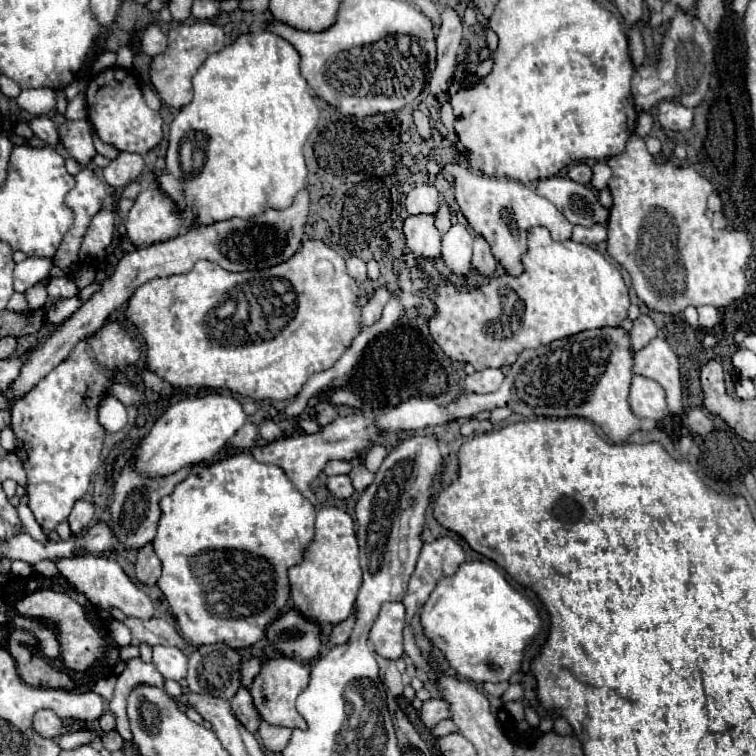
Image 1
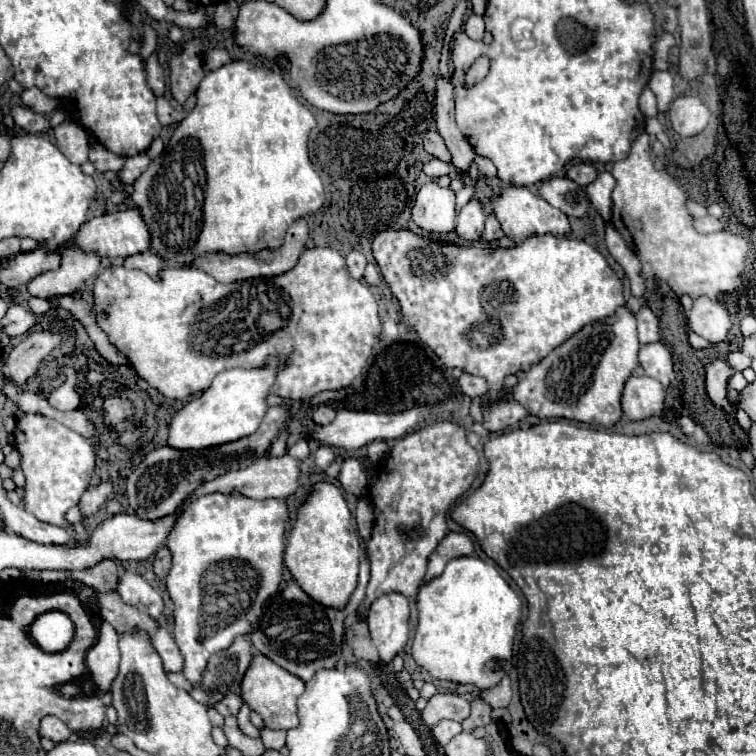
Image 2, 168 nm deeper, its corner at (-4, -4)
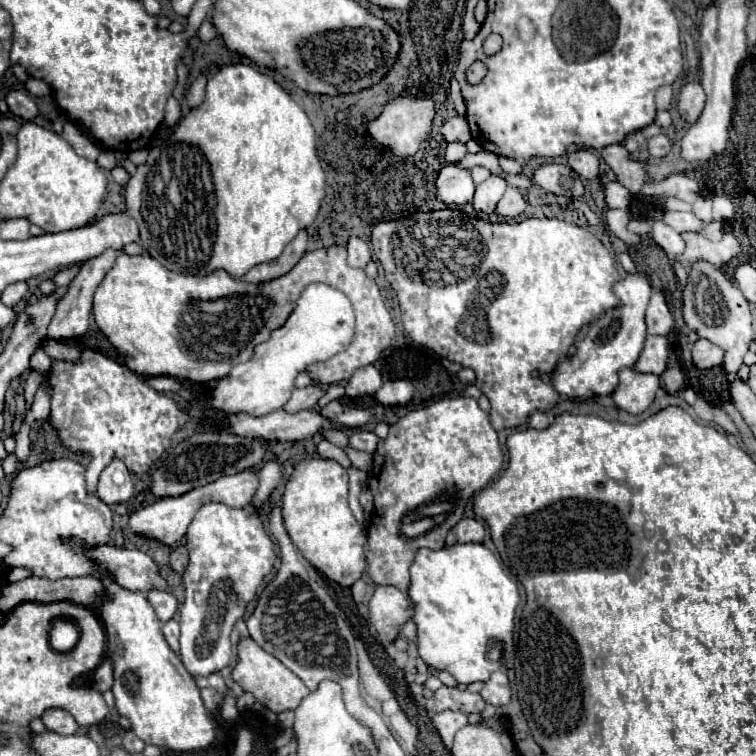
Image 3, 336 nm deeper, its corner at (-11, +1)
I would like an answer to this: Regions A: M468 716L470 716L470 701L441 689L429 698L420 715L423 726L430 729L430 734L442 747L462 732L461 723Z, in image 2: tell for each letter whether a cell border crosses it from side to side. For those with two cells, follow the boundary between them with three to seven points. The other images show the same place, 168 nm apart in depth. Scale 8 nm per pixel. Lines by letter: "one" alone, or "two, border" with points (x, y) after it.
A: two, border (460, 723), (446, 718), (437, 721), (430, 729)

